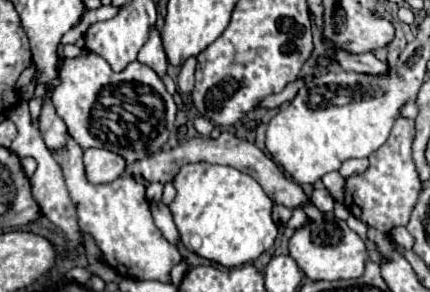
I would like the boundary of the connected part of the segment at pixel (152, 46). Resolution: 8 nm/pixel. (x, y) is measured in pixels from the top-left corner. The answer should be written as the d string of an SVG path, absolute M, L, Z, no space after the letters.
M150 27L150 39L140 49L138 61L144 63L144 65L150 65L158 73L158 77L166 75L168 61L166 61L166 55L164 55L164 49L162 49L162 41L160 41L160 33L158 33L156 27Z

